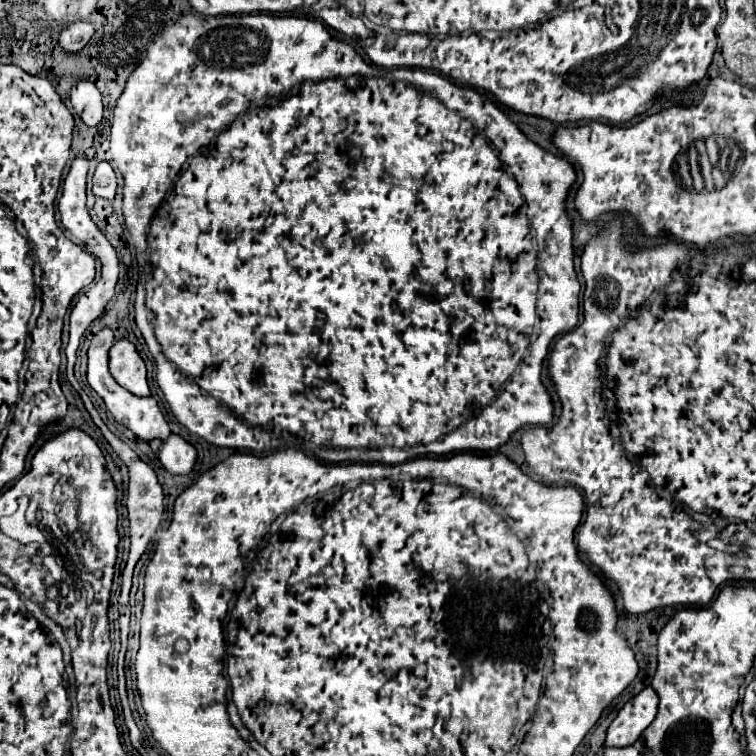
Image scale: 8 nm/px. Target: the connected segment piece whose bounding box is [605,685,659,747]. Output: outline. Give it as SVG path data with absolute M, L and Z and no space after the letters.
M645 687L639 695L623 705L619 715L613 719L607 731L607 747L627 747L633 745L639 735L651 725L657 715L657 693L653 687Z

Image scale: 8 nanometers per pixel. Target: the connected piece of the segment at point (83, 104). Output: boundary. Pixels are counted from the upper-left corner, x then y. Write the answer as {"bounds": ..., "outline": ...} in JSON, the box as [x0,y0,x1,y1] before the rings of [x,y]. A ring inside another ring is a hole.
{"bounds":[71,81,103,125],"outline":[[[77,81],[71,91],[71,105],[77,115],[93,115],[89,122],[98,125],[103,119],[102,95],[91,81]]]}

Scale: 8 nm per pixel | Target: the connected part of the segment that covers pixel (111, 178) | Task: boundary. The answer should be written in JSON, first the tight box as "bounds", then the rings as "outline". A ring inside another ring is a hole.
{"bounds":[93,161,117,201],"outline":[[[101,161],[93,175],[93,193],[95,197],[103,197],[107,201],[113,201],[117,195],[117,177],[113,167],[107,161]]]}

